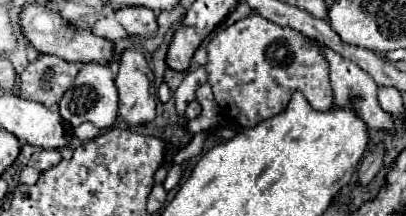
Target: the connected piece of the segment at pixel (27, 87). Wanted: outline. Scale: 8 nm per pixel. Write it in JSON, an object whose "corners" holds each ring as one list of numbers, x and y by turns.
{"corners":[[41,55,21,73,19,97,51,107,73,85,77,73,79,67,75,63,67,63,55,55]]}

